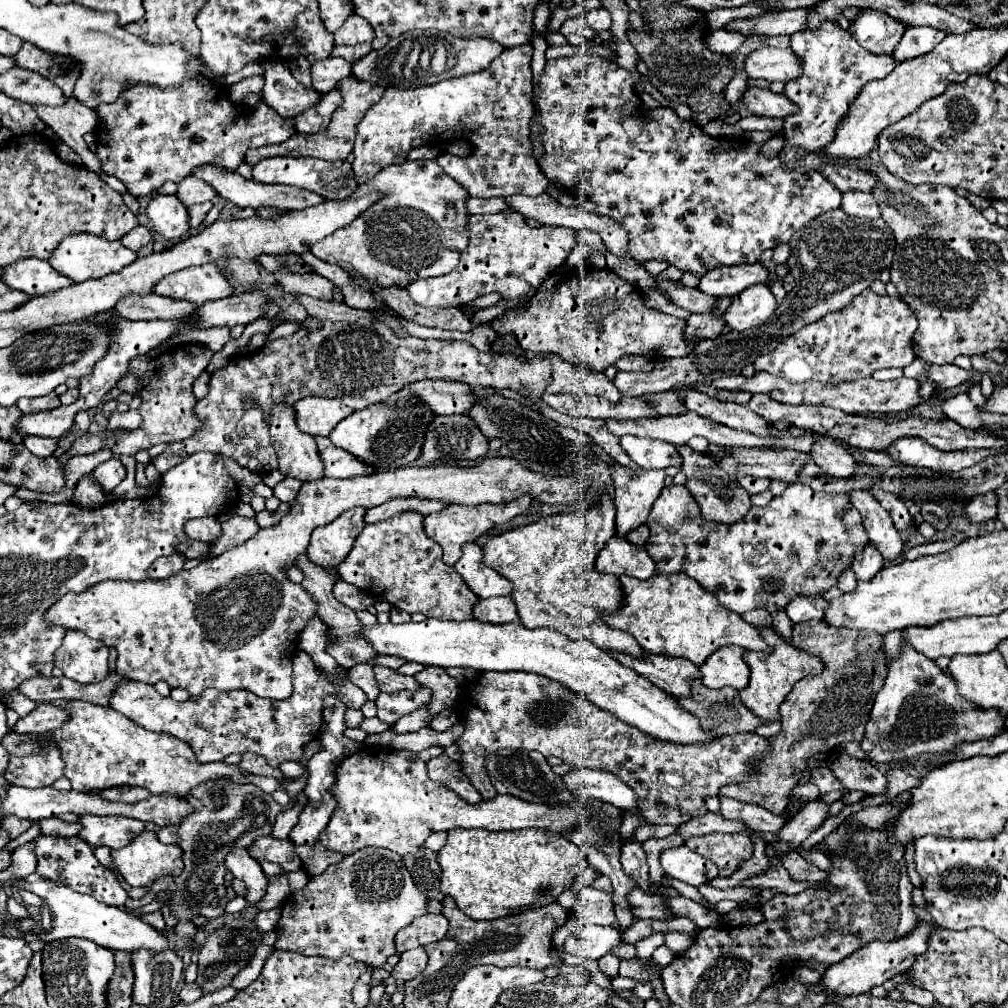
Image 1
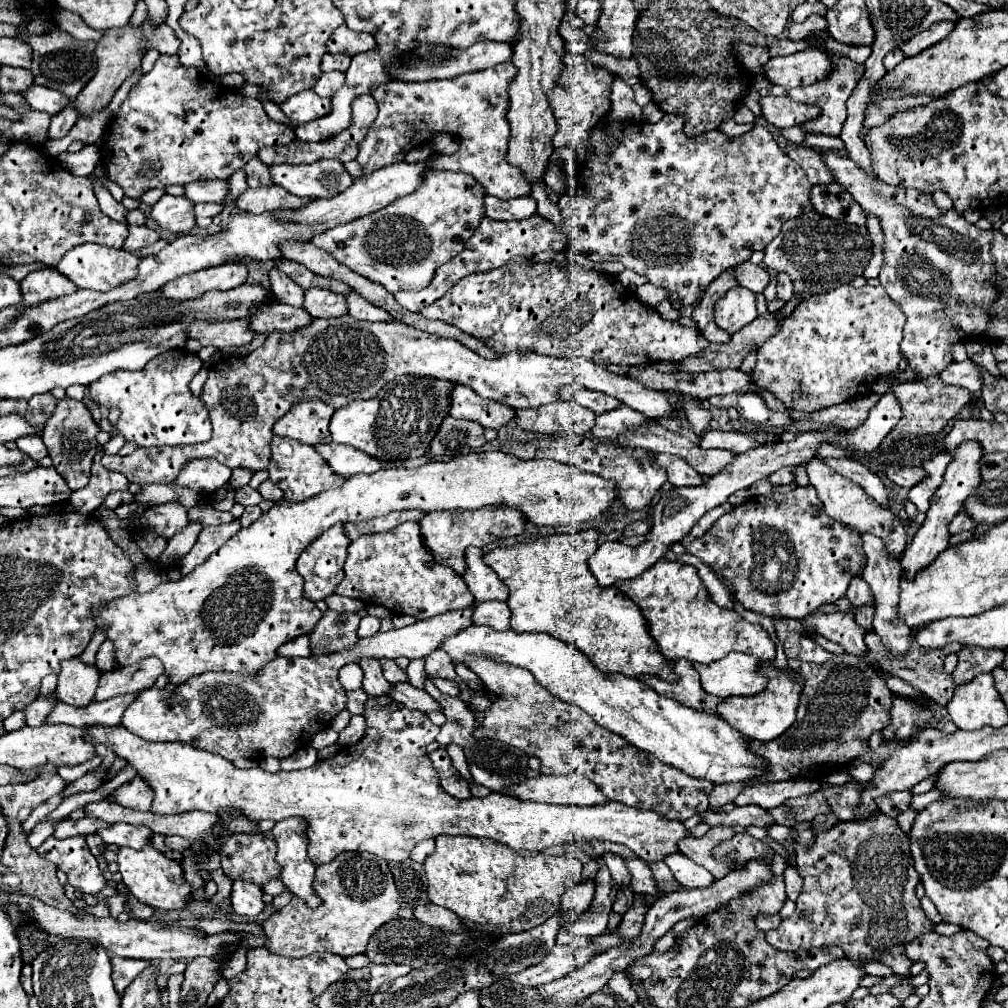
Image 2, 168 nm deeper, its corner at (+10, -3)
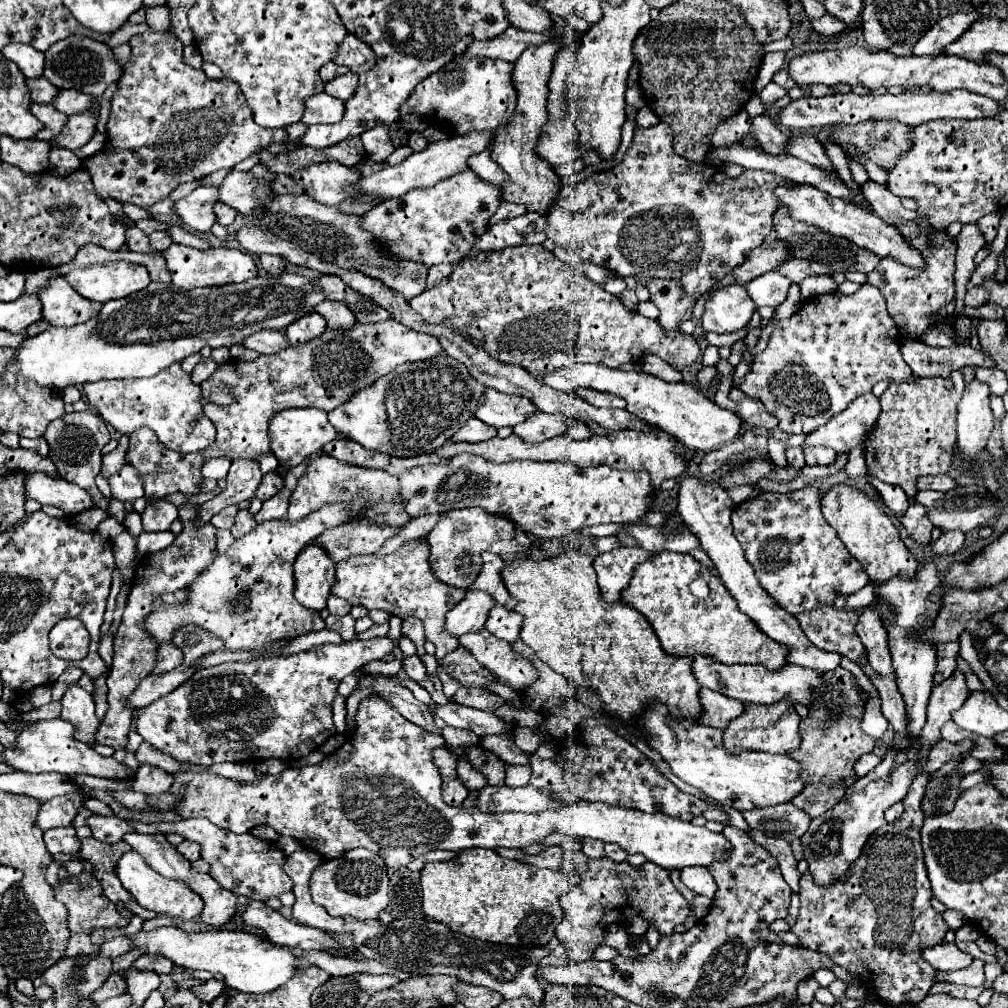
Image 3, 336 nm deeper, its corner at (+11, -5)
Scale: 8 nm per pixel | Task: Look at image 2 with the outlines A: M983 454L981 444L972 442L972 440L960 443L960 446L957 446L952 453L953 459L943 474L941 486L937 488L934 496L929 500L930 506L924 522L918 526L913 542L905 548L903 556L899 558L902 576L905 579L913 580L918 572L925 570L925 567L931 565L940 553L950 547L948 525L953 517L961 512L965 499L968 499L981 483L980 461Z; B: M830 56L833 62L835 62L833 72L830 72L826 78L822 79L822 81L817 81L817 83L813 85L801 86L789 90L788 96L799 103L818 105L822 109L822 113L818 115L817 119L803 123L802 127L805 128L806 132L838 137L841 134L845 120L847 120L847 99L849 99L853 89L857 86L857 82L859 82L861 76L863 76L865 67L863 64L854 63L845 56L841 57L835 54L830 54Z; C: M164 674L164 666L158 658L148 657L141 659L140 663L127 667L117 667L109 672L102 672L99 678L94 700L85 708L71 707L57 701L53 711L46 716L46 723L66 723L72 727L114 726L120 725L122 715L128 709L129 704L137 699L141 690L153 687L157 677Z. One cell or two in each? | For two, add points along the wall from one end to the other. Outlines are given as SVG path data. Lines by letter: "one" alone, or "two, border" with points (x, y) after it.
A: one
B: one
C: two, border (139, 692), (135, 690), (133, 692), (117, 694), (104, 700), (93, 700)

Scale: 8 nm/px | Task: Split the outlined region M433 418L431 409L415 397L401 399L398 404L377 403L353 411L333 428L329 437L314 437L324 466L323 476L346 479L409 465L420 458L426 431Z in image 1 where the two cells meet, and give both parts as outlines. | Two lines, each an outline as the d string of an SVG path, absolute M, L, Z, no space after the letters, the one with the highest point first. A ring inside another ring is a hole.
M407 397L398 404L377 403L353 411L333 428L328 438L332 444L338 445L376 471L395 470L420 458L426 431L433 418L434 415L426 404L415 397Z
M314 437L319 459L323 462L323 476L327 478L346 479L354 476L373 474L376 470L363 464L352 454L334 445L328 437Z

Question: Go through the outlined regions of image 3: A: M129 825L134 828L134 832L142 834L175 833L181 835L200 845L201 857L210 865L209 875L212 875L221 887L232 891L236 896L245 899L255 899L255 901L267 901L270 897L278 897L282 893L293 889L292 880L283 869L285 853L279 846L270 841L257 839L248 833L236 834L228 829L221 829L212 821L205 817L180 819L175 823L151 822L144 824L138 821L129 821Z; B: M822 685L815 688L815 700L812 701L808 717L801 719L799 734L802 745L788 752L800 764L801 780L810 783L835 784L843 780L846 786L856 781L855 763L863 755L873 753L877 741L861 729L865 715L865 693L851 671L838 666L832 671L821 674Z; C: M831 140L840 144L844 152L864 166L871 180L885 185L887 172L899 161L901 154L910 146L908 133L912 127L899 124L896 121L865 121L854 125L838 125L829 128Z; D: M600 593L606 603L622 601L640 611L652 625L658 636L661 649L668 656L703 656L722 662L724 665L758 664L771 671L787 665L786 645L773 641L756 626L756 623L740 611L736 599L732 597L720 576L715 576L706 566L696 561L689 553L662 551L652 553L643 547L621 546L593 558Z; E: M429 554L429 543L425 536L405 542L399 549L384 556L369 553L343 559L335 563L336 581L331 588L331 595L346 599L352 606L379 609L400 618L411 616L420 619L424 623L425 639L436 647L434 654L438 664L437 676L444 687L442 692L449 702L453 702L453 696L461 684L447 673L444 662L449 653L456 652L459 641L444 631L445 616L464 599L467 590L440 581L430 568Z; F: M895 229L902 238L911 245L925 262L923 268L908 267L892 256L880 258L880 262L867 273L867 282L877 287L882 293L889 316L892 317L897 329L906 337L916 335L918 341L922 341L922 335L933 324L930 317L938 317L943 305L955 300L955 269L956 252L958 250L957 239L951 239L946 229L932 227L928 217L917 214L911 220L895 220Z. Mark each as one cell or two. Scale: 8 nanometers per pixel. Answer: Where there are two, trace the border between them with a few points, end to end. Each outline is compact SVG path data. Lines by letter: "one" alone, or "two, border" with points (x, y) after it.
A: one
B: one
C: two, border (849, 155), (852, 153), (870, 159), (887, 171)
D: two, border (654, 554), (647, 560), (644, 560), (634, 570), (629, 582), (620, 594), (621, 599)
E: one
F: one

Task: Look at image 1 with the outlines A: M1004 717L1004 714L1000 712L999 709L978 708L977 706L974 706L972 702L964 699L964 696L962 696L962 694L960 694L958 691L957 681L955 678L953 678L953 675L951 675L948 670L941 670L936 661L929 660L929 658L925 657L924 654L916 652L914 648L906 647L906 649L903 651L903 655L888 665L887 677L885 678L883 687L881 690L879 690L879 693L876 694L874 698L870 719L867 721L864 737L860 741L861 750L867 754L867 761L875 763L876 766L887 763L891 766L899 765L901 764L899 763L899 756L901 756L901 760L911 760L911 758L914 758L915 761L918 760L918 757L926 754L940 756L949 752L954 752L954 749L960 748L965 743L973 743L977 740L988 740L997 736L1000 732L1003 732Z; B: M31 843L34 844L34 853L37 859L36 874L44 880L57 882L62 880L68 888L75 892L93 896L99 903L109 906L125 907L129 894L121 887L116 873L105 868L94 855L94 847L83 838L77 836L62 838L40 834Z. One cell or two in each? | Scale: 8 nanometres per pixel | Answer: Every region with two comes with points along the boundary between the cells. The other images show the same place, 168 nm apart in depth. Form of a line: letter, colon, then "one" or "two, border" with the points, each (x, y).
A: one
B: one

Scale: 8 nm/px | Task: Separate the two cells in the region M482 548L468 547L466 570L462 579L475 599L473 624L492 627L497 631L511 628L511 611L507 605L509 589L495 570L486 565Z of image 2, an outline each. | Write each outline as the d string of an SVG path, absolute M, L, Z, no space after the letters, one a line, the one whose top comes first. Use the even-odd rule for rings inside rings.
M468 547L465 555L466 570L462 576L463 581L465 581L475 602L491 600L507 602L508 587L499 579L495 570L486 565L483 556L482 548Z
M498 600L475 602L471 616L473 624L492 627L497 631L509 630L511 617L507 602Z

